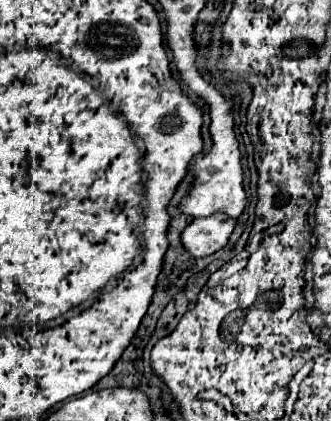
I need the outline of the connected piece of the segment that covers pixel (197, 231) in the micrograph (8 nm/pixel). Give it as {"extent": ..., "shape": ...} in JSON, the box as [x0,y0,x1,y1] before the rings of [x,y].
{"extent":[181,212,237,258],"shape":[[[215,212],[207,218],[195,218],[181,234],[183,246],[195,258],[209,256],[229,242],[235,224],[237,220],[225,212]]]}

